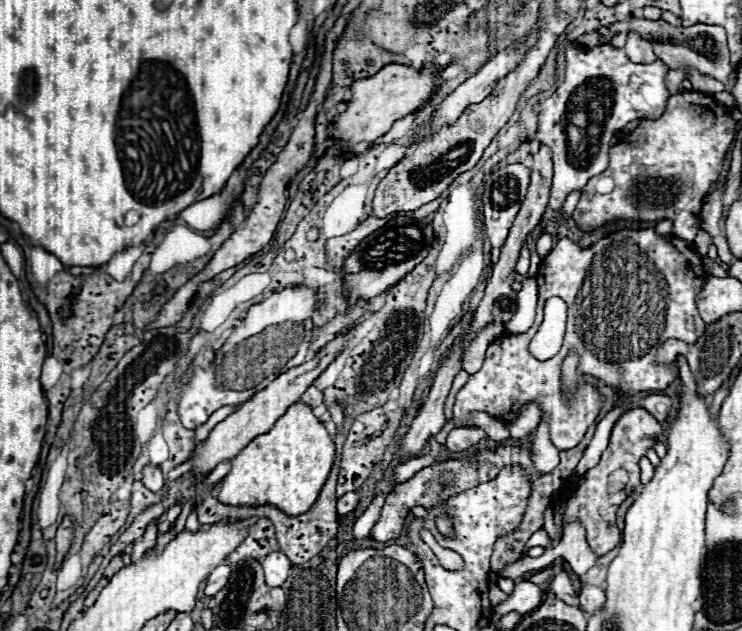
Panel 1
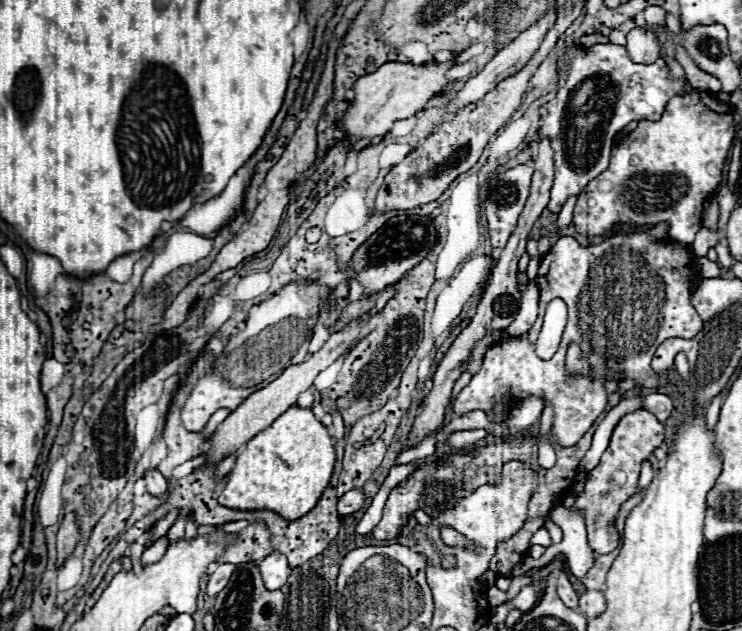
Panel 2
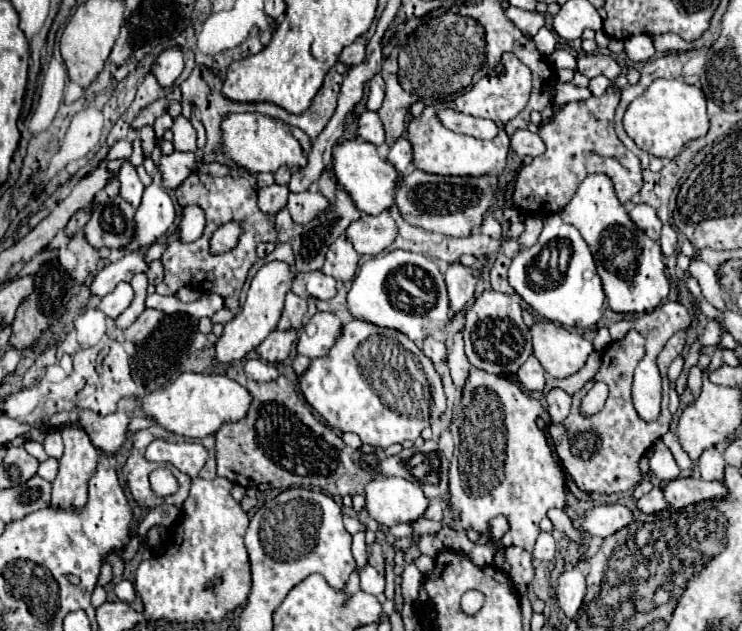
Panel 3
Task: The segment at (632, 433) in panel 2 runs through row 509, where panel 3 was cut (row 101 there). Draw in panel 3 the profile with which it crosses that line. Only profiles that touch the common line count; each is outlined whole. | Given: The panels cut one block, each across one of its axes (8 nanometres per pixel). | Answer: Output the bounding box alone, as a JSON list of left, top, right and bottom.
[514,84,642,216]

